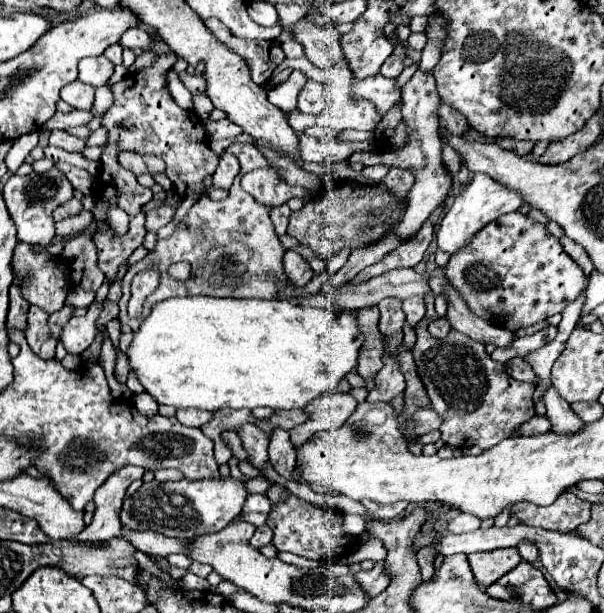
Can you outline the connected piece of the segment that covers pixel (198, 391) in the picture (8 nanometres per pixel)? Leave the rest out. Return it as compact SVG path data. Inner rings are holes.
M184 296L184 298L166 298L164 302L156 302L150 310L150 314L144 318L140 328L134 332L134 338L126 350L130 372L136 374L138 382L144 386L144 390L158 402L174 408L198 408L198 410L220 410L220 408L256 408L256 406L268 406L272 410L292 410L302 408L316 396L328 392L334 388L352 368L358 364L358 350L362 346L364 338L356 326L356 316L344 314L344 312L328 312L320 308L302 308L298 304L286 302L286 300L236 300L236 298L208 298L208 296Z

